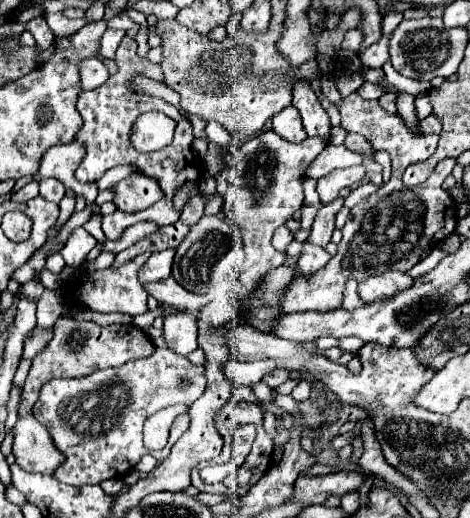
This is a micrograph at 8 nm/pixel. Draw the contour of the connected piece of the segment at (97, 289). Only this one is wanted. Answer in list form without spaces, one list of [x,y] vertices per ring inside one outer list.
[[[139,254],[133,260],[129,260],[129,264],[123,264],[119,268],[105,268],[99,270],[91,276],[81,276],[83,286],[75,288],[75,298],[79,302],[85,302],[85,306],[89,306],[91,310],[97,312],[123,312],[129,316],[137,316],[137,314],[145,314],[147,308],[147,290],[137,282],[137,272],[143,266],[143,262],[149,258],[151,254]]]

